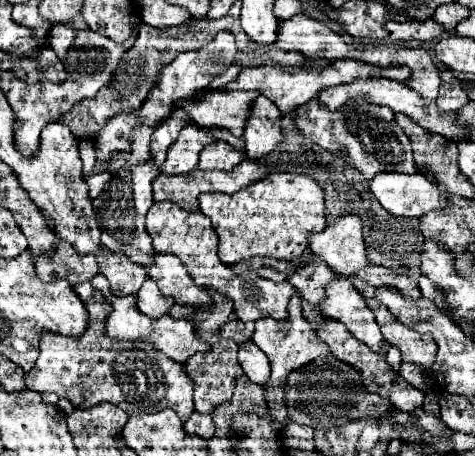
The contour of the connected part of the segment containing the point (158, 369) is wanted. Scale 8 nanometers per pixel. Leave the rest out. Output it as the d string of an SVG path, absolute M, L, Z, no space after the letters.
M80 283L74 287L78 297L82 299L82 303L88 307L88 327L84 331L84 335L80 337L66 337L60 333L52 333L52 331L42 331L40 335L40 357L36 361L36 365L32 367L32 371L24 377L28 389L32 391L52 391L58 397L66 397L74 403L74 407L80 409L90 409L102 401L108 401L116 407L120 407L124 413L128 415L148 415L148 413L156 413L156 405L160 409L174 409L182 421L188 421L190 415L194 413L194 399L192 399L192 381L188 379L188 375L184 373L182 365L160 355L152 343L148 341L116 341L116 339L108 339L104 335L104 317L108 313L108 303L104 299L104 295L100 295L100 291L96 291L90 283Z

